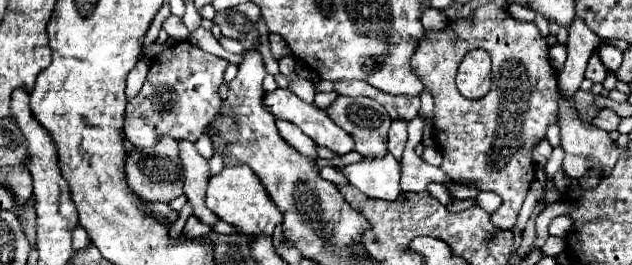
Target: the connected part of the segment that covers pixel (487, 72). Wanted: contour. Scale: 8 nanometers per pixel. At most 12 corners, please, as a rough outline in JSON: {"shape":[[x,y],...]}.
{"shape":[[485,50],[465,54],[457,88],[483,98],[491,88],[491,58]]}

